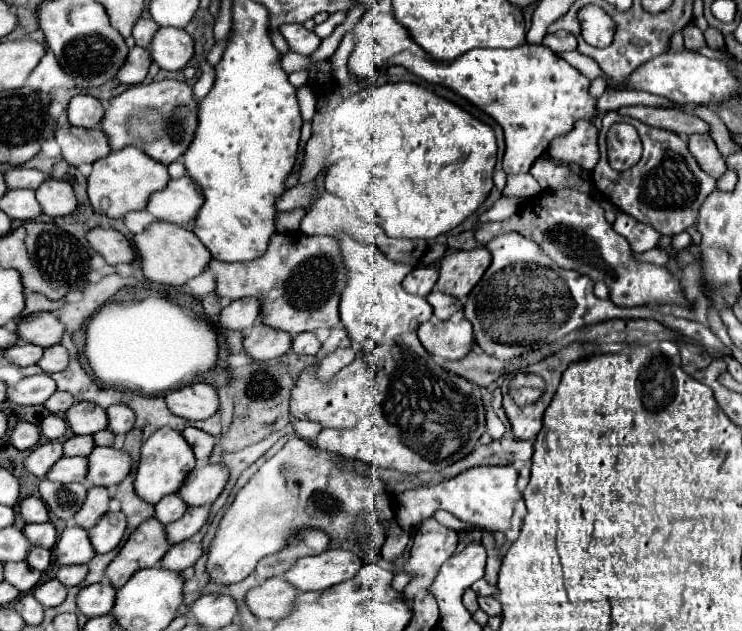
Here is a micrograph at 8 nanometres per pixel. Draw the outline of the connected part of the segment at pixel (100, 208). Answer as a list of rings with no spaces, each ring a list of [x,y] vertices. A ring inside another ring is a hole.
[[[127,146],[121,150],[109,152],[105,158],[93,162],[93,172],[87,178],[87,192],[95,212],[105,214],[109,218],[123,218],[131,210],[143,210],[151,192],[167,186],[169,174],[167,166],[151,160],[143,150],[135,146]]]

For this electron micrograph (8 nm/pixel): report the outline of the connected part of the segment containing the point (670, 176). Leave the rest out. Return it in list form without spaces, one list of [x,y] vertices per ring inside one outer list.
[[[609,110],[603,114],[603,126],[599,130],[599,156],[601,158],[591,172],[595,188],[619,210],[633,216],[641,224],[653,226],[659,234],[675,236],[687,230],[689,226],[693,226],[697,220],[699,204],[703,204],[703,200],[717,188],[717,180],[701,170],[701,166],[689,152],[687,142],[679,134],[649,126],[649,124],[641,124],[635,118],[629,120],[629,124],[637,128],[641,142],[643,142],[641,162],[635,168],[625,170],[625,172],[617,172],[609,168],[607,152],[605,152],[605,134],[609,126],[615,122],[627,122],[627,116],[621,116],[615,110]]]

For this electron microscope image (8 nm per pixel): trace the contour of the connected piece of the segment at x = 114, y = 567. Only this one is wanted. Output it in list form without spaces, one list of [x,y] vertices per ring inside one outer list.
[[[149,518],[133,530],[119,554],[105,568],[105,576],[113,588],[121,588],[137,570],[157,566],[167,550],[165,526],[159,524],[159,520]]]

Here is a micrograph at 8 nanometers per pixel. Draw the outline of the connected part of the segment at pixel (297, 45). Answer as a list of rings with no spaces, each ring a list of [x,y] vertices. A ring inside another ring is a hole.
[[[281,24],[279,32],[285,36],[289,48],[303,56],[309,56],[321,44],[321,38],[313,30],[307,30],[303,24]]]

